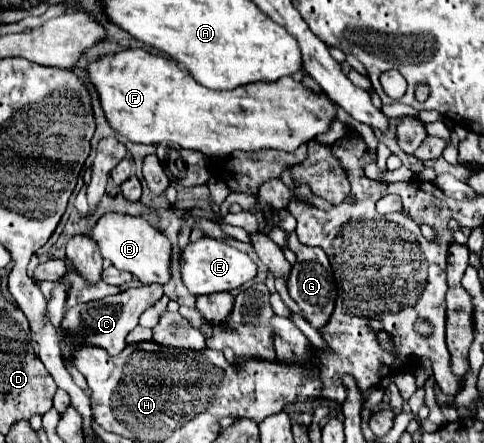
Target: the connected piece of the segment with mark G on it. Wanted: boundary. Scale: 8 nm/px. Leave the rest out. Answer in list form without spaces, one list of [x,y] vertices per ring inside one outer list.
[[[290,232],[286,236],[286,244],[296,254],[296,264],[294,264],[294,268],[290,270],[290,276],[288,276],[288,294],[300,306],[302,316],[310,322],[310,326],[320,330],[328,322],[328,316],[332,314],[334,300],[336,300],[336,282],[334,282],[334,276],[332,276],[328,256],[324,254],[322,248],[304,246],[298,240],[296,232]]]

